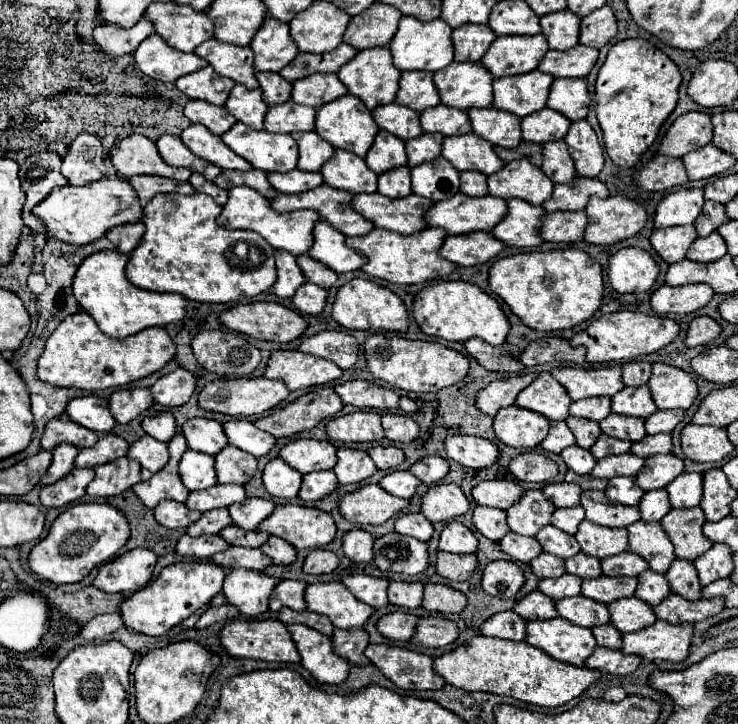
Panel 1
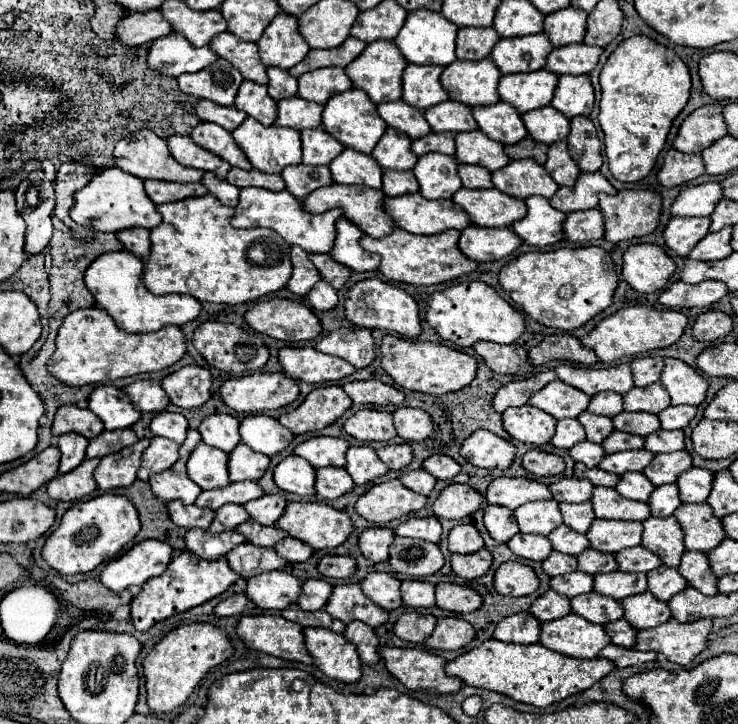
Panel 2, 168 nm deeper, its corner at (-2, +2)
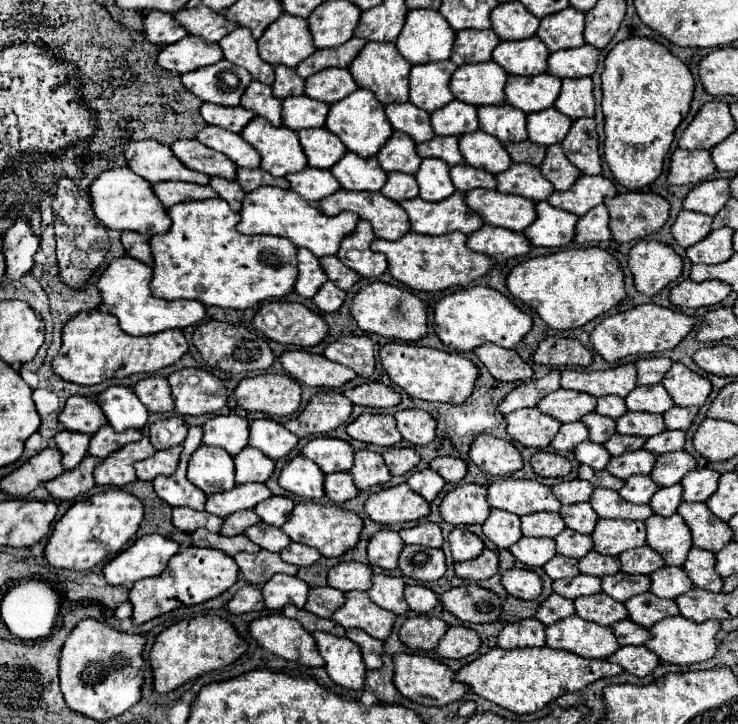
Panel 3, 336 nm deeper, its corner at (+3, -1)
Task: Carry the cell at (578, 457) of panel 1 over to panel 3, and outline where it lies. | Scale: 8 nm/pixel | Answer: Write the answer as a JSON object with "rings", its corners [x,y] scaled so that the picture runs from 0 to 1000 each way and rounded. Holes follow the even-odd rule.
{"rings":[[[789,609],[780,620],[778,620],[778,631],[789,640],[789,642],[797,642],[797,645],[802,645],[802,648],[818,648],[821,645],[821,640],[824,640],[824,634],[827,634],[827,628],[824,628],[824,623],[816,617],[816,615],[810,615],[810,612],[802,612],[802,609]]]}

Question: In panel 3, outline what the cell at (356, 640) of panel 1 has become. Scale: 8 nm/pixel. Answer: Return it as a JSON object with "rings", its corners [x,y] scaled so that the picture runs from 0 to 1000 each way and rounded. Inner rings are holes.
{"rings":[[[469,869],[469,880],[488,894],[493,916],[496,916],[496,924],[518,921],[518,910],[515,910],[515,905],[518,905],[518,885],[501,880],[499,874],[493,874],[488,869]]]}

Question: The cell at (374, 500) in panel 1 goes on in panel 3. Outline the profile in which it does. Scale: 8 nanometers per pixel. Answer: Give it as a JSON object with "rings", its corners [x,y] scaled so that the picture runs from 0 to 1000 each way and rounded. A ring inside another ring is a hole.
{"rings":[[[550,667],[518,675],[499,686],[493,695],[499,714],[518,725],[534,725],[545,720],[566,720],[583,709],[583,698]]]}

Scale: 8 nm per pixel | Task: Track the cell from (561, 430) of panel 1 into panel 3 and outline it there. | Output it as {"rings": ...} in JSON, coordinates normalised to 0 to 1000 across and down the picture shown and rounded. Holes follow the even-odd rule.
{"rings":[[[778,581],[778,584],[762,587],[759,595],[756,595],[756,601],[748,606],[745,615],[753,623],[775,623],[791,606],[797,606],[797,593],[791,590],[789,581]]]}

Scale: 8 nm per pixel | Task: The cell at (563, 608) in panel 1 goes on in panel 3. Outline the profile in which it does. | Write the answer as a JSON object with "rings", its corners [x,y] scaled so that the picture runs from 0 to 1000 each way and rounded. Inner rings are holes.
{"rings":[[[808,819],[808,822],[797,822],[797,825],[783,825],[778,830],[780,838],[780,849],[810,860],[810,863],[829,863],[835,858],[843,858],[851,852],[851,844],[846,838],[846,833],[832,830],[829,825],[818,822],[818,819]]]}

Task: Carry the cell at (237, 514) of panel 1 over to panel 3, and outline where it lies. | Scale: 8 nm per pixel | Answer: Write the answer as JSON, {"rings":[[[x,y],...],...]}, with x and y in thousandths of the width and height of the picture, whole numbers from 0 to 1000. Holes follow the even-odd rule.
{"rings":[[[374,684],[363,686],[360,692],[355,692],[355,695],[350,695],[344,700],[347,711],[352,714],[352,720],[363,722],[363,725],[371,725],[371,728],[379,728],[382,722],[388,722],[393,709],[396,709],[396,703],[398,703],[398,692],[396,689],[374,686]]]}

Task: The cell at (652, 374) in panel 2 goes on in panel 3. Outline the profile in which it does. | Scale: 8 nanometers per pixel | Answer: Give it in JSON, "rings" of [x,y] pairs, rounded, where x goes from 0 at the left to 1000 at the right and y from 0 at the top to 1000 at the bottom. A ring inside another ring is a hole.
{"rings":[[[878,493],[862,499],[864,512],[864,532],[889,532],[897,526],[902,512],[908,510],[911,499],[902,493]]]}

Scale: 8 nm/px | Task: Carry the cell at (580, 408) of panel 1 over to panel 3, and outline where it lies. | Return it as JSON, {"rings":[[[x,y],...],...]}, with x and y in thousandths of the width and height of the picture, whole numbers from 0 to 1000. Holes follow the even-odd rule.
{"rings":[[[821,546],[821,548],[813,548],[813,551],[810,551],[808,570],[821,573],[821,576],[827,576],[827,579],[837,579],[840,573],[848,570],[848,557],[846,557],[843,548]]]}

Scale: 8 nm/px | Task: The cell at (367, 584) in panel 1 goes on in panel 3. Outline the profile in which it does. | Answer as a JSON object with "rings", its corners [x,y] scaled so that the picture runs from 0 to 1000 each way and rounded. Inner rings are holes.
{"rings":[[[507,794],[504,797],[504,811],[496,816],[499,825],[515,836],[518,841],[526,841],[537,849],[550,847],[553,836],[547,830],[547,802],[545,797],[528,797],[528,794]]]}

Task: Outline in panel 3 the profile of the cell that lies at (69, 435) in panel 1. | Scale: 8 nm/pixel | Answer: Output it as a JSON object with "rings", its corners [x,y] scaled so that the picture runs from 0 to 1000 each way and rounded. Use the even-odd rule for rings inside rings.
{"rings":[[[103,546],[89,554],[87,565],[79,573],[79,584],[92,595],[127,601],[146,581],[141,579],[141,570],[136,568],[136,562],[127,554]]]}

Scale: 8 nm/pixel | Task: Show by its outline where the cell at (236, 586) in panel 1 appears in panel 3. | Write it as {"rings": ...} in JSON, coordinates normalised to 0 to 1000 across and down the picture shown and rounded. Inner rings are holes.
{"rings":[[[374,791],[355,808],[358,836],[366,844],[379,844],[385,836],[401,836],[409,841],[417,825],[417,814],[420,811],[407,797]]]}

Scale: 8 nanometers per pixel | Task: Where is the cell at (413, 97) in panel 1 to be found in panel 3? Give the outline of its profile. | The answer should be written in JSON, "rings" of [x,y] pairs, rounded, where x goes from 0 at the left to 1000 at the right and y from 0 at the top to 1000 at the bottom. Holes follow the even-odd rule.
{"rings":[[[612,84],[561,90],[556,98],[556,142],[580,156],[607,145],[615,137],[607,120],[615,98],[618,90]]]}

